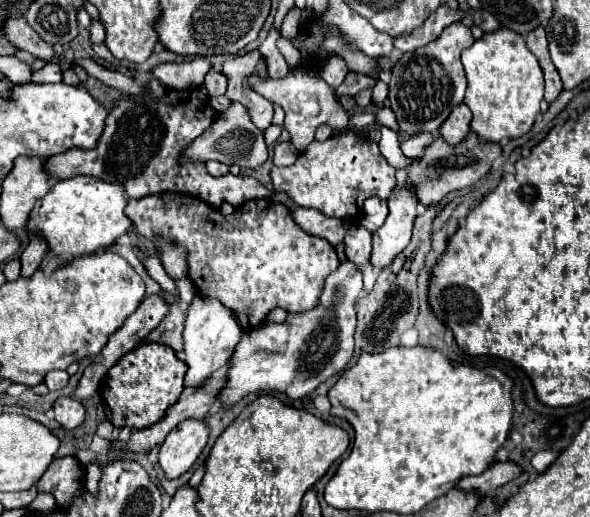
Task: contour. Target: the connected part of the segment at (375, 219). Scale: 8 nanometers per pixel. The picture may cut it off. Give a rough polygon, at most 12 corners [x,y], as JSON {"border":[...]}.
{"border":[[369,197],[361,213],[361,225],[375,233],[387,217],[387,203]]}

